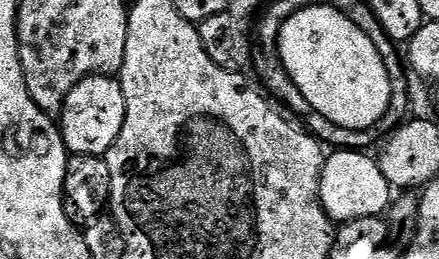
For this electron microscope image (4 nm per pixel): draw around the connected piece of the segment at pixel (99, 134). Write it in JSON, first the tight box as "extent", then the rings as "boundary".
{"extent":[58,76,126,157],"boundary":[[[115,76],[87,77],[66,95],[64,110],[60,113],[58,124],[64,136],[64,146],[69,154],[81,153],[104,157],[108,148],[118,139],[122,131],[122,123],[126,123],[126,95],[122,95],[122,87]]]}

